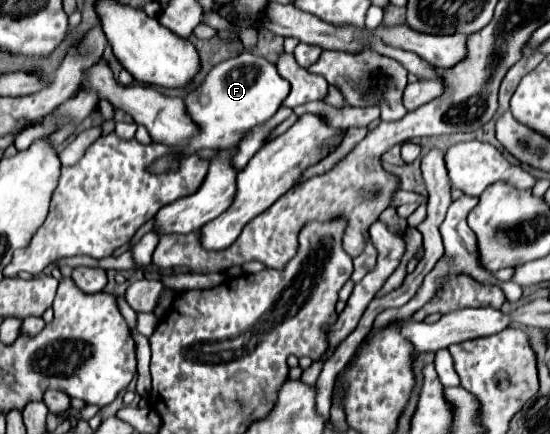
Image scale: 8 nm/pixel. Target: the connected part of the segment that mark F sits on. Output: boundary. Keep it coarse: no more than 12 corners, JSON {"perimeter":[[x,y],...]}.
{"perimeter":[[269,60],[217,64],[185,104],[189,148],[231,148],[289,94]]}

